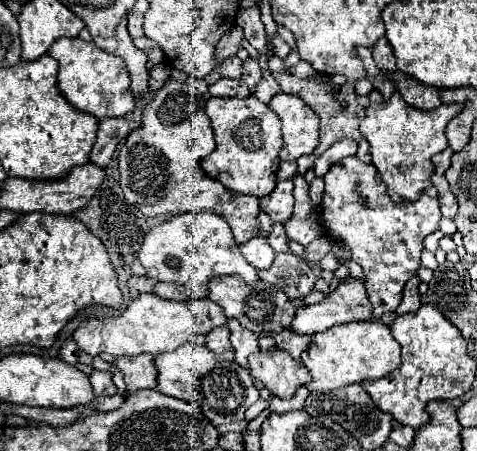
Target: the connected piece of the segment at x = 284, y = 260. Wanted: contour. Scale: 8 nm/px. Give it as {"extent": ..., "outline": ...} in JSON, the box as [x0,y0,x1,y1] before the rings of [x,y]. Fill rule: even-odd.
{"extent":[258,253,316,299],"outline":[[[278,253],[270,269],[258,273],[262,281],[272,283],[290,299],[304,299],[316,285],[312,269],[292,253]]]}

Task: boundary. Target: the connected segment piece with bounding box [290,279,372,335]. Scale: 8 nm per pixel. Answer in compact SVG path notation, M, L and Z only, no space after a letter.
M360 279L340 283L320 305L300 307L290 327L296 333L312 335L348 321L372 321L370 299Z

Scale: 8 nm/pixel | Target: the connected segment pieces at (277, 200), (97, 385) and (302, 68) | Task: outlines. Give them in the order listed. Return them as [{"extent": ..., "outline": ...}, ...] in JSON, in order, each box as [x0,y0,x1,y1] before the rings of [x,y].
[{"extent":[260,181,292,223],"outline":[[[278,181],[276,189],[260,199],[260,209],[278,223],[286,223],[286,219],[292,217],[292,205],[292,181]]]},{"extent":[90,371,116,395],"outline":[[[92,371],[90,373],[90,383],[92,383],[96,395],[114,395],[116,393],[116,385],[112,383],[112,373]]]},{"extent":[290,61,316,79],"outline":[[[298,61],[294,67],[290,67],[290,73],[296,75],[296,77],[302,77],[302,79],[312,79],[312,77],[316,77],[316,71],[314,71],[312,65],[306,63],[306,61]]]}]

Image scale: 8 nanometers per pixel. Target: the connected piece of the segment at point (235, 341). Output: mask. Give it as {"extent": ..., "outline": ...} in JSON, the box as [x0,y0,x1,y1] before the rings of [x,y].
{"extent":[226,319,258,367],"outline":[[[228,319],[226,327],[230,329],[230,341],[234,347],[234,361],[240,367],[248,367],[248,355],[258,351],[258,337],[252,331],[246,331],[236,319]]]}

